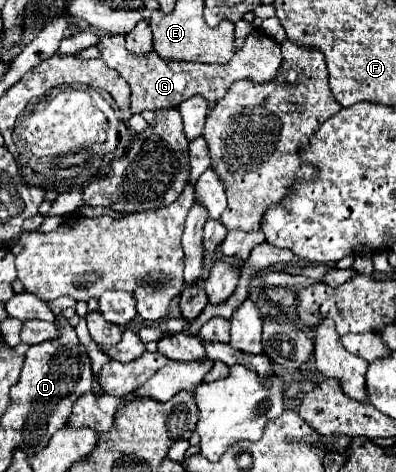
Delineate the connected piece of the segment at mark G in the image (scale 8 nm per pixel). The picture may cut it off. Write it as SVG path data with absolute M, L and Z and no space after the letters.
M258 29L244 39L244 47L234 51L234 57L228 63L192 63L192 61L170 61L170 59L160 59L154 51L144 55L132 55L126 51L124 37L122 35L102 35L98 41L98 51L104 63L118 71L120 77L126 79L126 83L132 89L132 103L130 111L132 113L142 113L146 109L158 111L166 107L178 107L184 99L200 93L202 97L208 99L208 103L216 103L218 99L224 97L228 87L238 81L238 79L252 79L252 81L268 81L276 77L276 71L280 67L282 55L280 55L280 43L274 39L266 37Z

